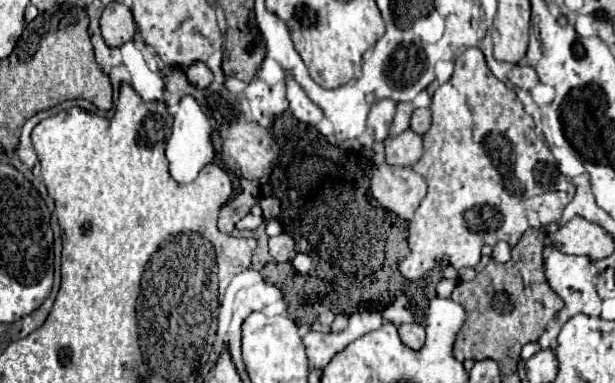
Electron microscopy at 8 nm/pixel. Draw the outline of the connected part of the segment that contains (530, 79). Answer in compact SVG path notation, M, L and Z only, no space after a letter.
M516 64L510 72L510 80L512 84L516 84L518 88L522 90L530 90L538 84L538 76L536 76L536 70L528 64Z

